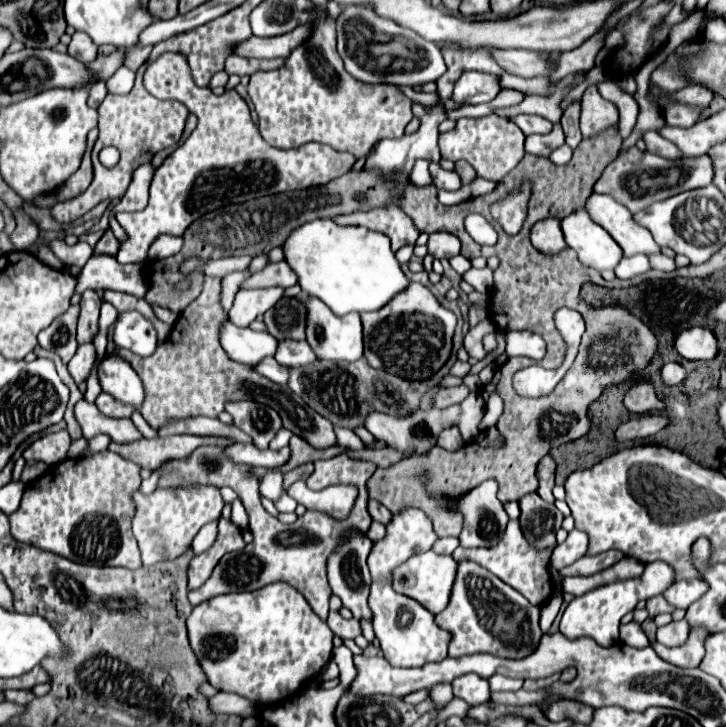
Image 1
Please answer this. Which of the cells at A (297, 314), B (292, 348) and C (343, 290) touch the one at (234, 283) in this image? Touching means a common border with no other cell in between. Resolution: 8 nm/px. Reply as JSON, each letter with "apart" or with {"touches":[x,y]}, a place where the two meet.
{"A":"apart","B":"apart","C":"apart"}

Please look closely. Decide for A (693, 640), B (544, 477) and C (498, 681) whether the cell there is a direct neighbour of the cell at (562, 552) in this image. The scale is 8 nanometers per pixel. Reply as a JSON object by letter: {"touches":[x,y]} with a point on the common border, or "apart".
{"A":"apart","B":"apart","C":"apart"}

